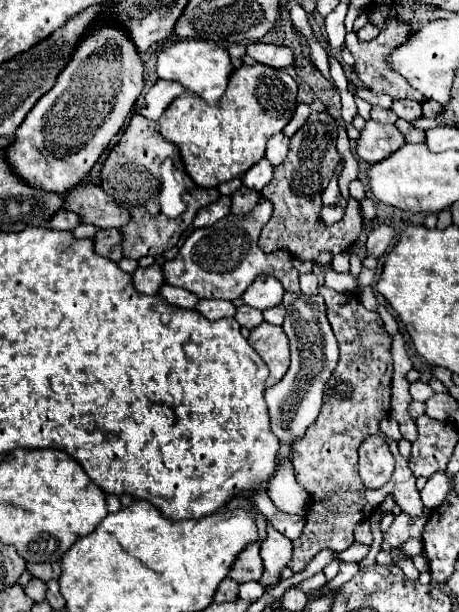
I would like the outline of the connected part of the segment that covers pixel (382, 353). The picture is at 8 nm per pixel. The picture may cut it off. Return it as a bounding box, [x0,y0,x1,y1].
[289,285,423,571]

